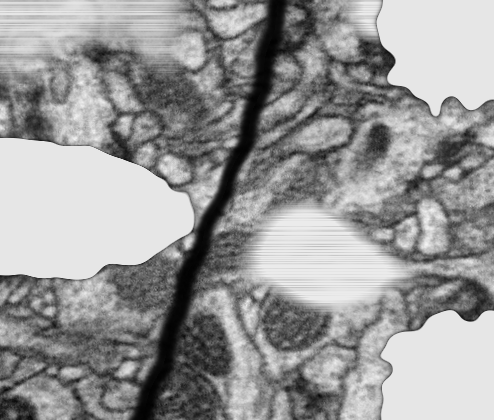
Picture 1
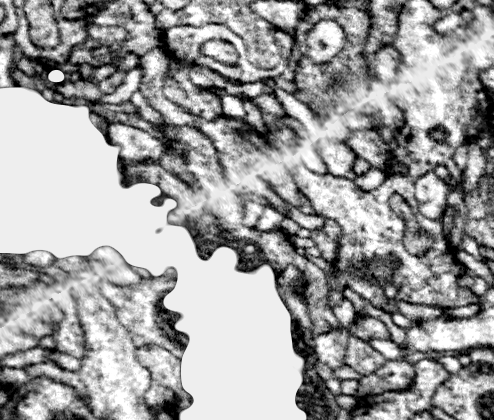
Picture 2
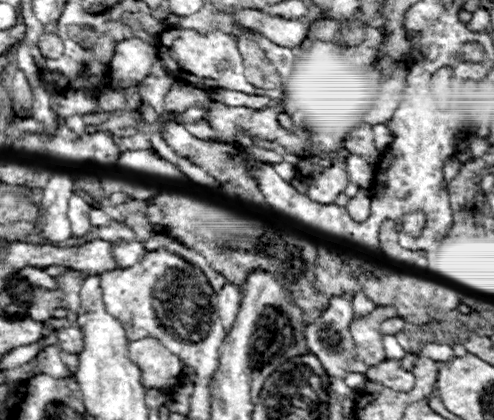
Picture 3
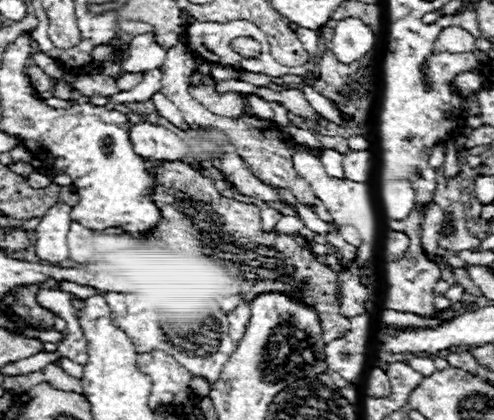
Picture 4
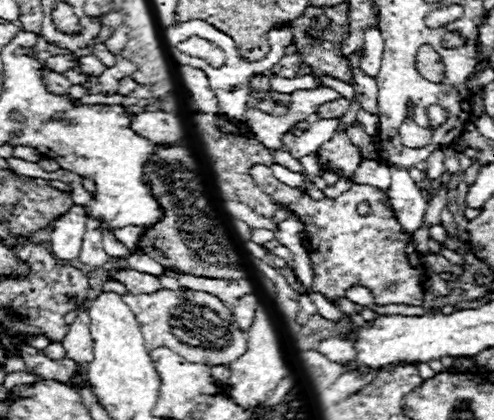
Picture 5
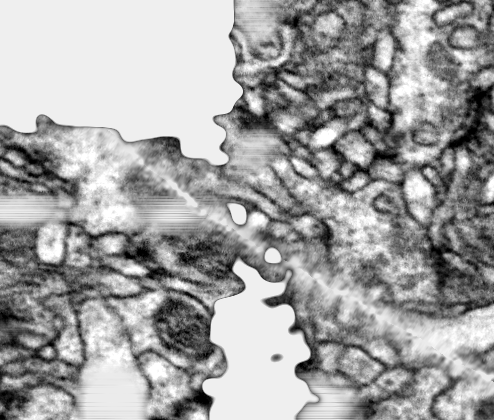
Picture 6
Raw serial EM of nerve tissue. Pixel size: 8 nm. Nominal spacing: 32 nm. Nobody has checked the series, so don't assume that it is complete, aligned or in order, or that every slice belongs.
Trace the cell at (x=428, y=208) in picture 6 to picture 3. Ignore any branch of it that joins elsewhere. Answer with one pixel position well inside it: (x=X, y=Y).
(x=414, y=224)

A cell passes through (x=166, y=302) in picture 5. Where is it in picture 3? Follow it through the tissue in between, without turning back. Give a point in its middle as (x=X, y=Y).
(x=161, y=296)

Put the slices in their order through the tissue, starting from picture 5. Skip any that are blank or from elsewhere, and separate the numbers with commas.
5, 6, 2, 4, 1, 3

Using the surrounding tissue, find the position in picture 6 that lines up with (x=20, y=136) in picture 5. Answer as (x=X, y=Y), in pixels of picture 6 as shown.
(x=9, y=138)

